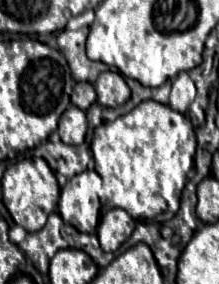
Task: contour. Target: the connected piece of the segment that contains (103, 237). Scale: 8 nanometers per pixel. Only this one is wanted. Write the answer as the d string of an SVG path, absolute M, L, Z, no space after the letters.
M112 208L102 214L98 226L98 240L104 252L114 252L132 234L136 222L122 208Z

